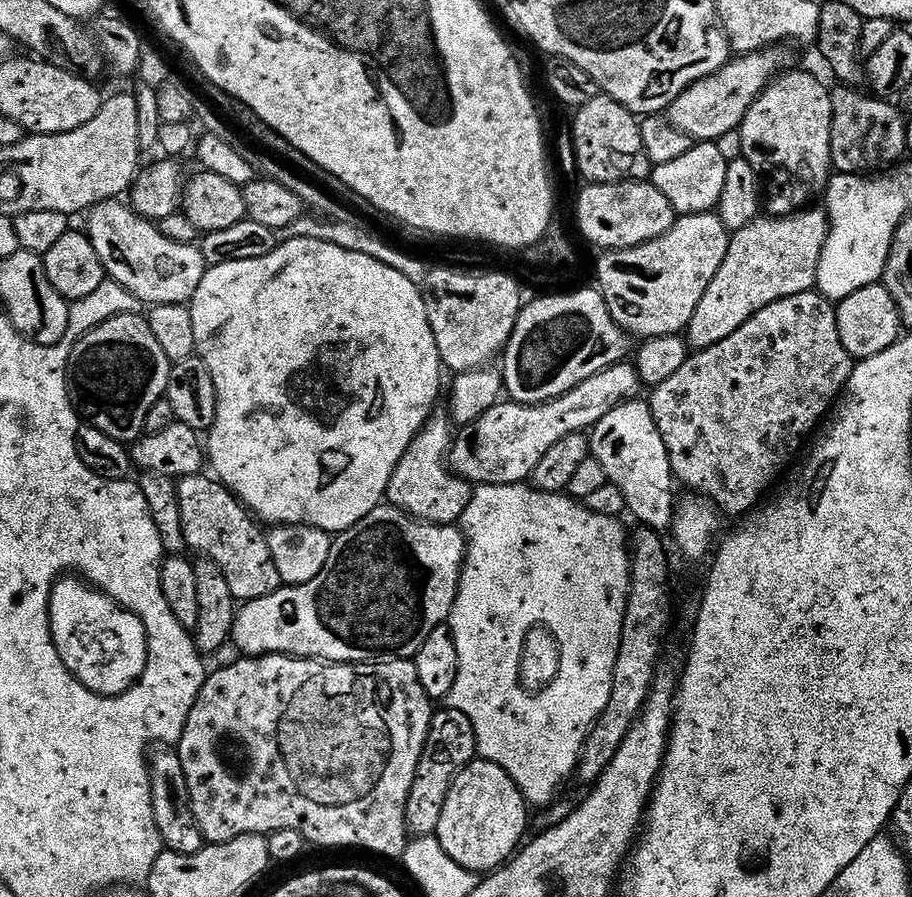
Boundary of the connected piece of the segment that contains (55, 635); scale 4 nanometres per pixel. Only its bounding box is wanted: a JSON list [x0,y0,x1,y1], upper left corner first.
[49,575,150,697]

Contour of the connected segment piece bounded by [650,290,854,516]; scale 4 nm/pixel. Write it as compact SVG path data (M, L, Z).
M813 290L766 306L761 312L754 314L754 318L750 318L739 330L730 334L722 342L711 344L709 348L697 351L684 363L682 370L678 370L678 374L674 374L674 378L666 378L666 382L662 382L656 388L651 389L652 417L662 434L662 442L666 442L673 477L679 483L681 480L686 487L693 488L696 491L693 493L699 494L703 499L711 500L721 513L727 514L729 512L732 516L740 516L743 512L748 511L748 513L751 513L757 507L755 504L763 498L764 491L783 474L784 467L795 458L796 451L804 444L804 439L816 427L818 427L817 429L821 427L822 421L829 415L834 401L843 393L844 385L852 377L853 367L852 356L840 341L836 309L833 302L828 300L827 297L821 296L818 291Z

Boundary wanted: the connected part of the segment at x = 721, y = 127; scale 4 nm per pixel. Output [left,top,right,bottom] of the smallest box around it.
[664,50,781,141]

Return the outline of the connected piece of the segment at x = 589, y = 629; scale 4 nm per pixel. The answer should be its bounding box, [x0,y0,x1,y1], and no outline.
[446,483,632,806]

